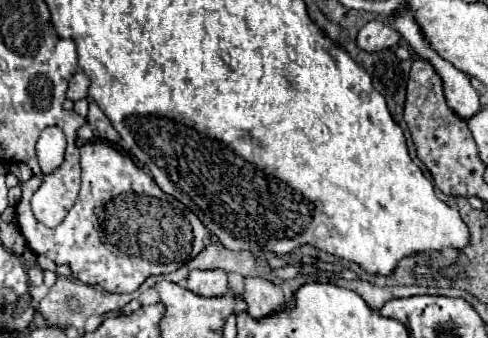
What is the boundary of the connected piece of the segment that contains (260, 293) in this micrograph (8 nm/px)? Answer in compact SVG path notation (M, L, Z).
M244 277L242 301L248 305L248 313L256 319L288 305L282 287L262 277Z

